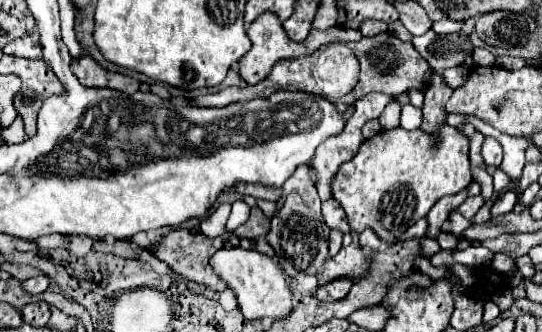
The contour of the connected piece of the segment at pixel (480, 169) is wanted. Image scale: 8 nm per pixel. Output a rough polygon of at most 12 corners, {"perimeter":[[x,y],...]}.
{"perimeter":[[481,132],[471,136],[471,176],[483,200],[493,198],[493,178],[481,156]]}

